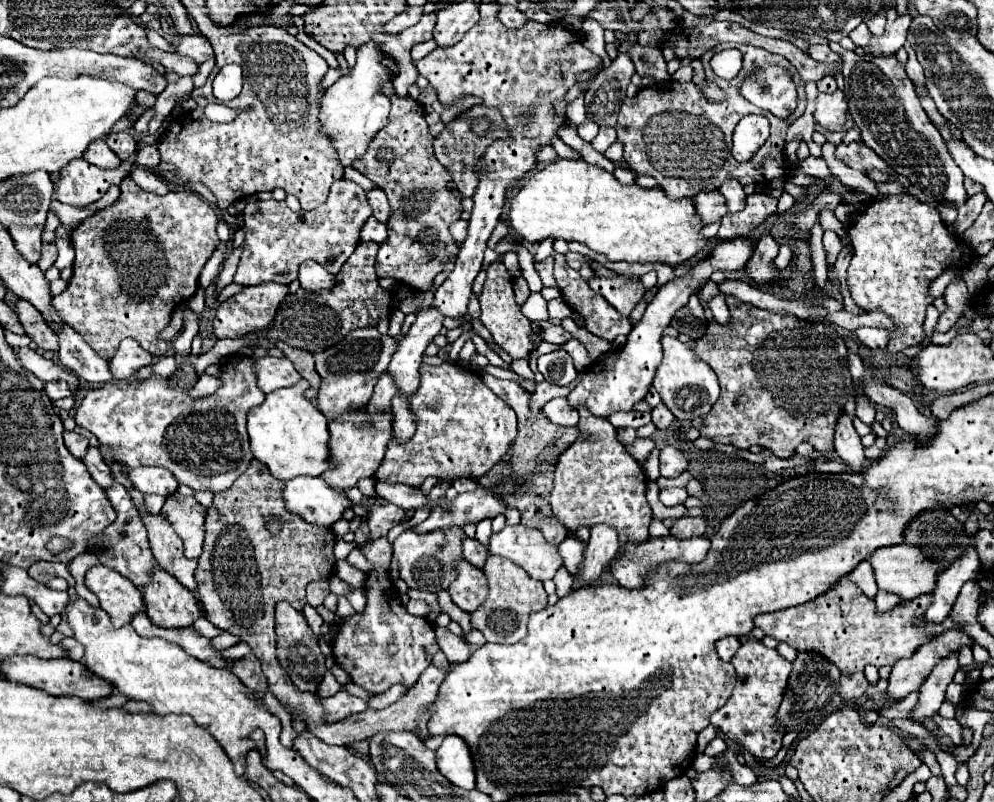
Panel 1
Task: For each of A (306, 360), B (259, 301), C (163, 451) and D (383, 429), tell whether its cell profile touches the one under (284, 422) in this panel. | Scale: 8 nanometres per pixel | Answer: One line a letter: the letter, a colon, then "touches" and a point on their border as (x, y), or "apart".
A: touches (306, 389)
B: apart
C: touches (246, 429)
D: touches (327, 448)

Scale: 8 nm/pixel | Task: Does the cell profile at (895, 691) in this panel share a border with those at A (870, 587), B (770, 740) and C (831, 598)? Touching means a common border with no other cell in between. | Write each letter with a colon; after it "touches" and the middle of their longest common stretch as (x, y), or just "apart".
A: apart
B: apart
C: touches (923, 644)

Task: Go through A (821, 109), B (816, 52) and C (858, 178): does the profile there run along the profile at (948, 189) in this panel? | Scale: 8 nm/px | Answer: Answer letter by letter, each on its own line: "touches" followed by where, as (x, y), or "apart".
A: touches (845, 101)
B: touches (836, 53)
C: apart

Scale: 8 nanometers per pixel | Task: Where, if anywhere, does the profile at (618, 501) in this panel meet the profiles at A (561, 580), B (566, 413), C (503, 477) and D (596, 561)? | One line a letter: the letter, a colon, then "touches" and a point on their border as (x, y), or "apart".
A: apart
B: touches (579, 418)
C: touches (549, 505)
D: touches (611, 529)

